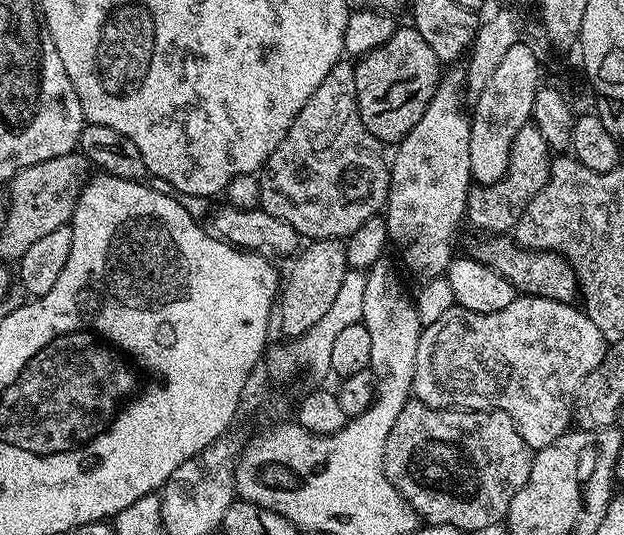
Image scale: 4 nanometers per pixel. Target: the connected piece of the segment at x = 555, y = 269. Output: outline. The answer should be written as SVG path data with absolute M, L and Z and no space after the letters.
M494 233L489 237L482 237L475 245L472 255L503 275L514 286L515 292L570 303L578 291L578 278L574 276L572 265L563 255L556 251L531 251L528 247L519 247L509 234Z

